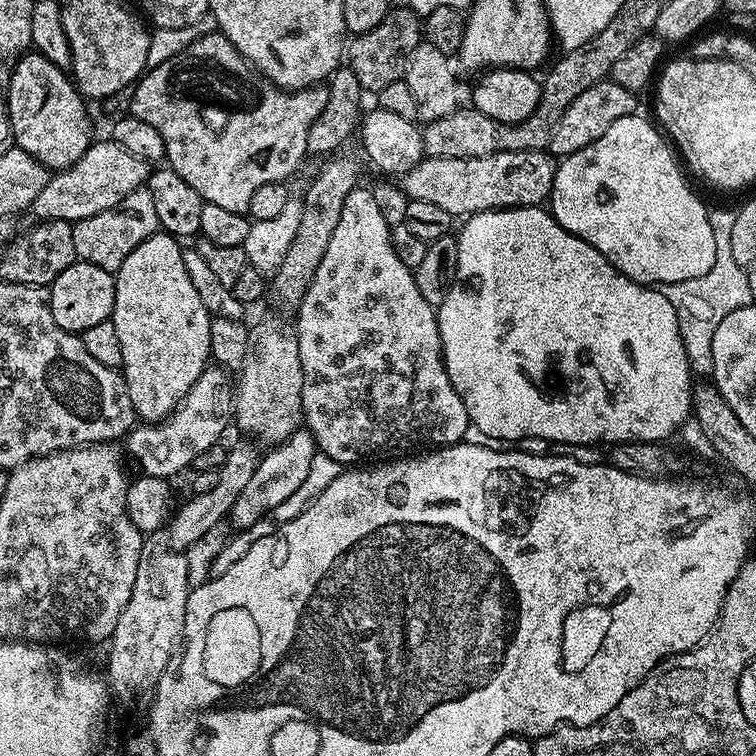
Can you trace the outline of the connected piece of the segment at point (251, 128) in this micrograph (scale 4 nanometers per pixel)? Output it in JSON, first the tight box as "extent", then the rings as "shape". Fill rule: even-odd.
{"extent":[130,30,328,214],"shape":[[[217,30],[198,38],[190,46],[186,46],[186,50],[182,50],[182,54],[174,54],[174,58],[170,58],[170,62],[162,62],[162,66],[147,69],[144,75],[136,81],[130,95],[132,95],[131,115],[142,118],[142,122],[150,122],[150,126],[154,126],[154,130],[158,130],[158,134],[162,134],[162,142],[166,142],[167,163],[178,174],[182,174],[182,179],[193,190],[198,190],[204,203],[214,203],[217,206],[222,206],[223,209],[244,214],[247,213],[250,198],[254,198],[254,190],[258,190],[258,186],[266,186],[266,182],[287,181],[289,179],[287,176],[303,162],[304,156],[309,155],[306,134],[310,134],[310,126],[314,126],[314,118],[318,118],[318,114],[322,114],[322,106],[326,106],[328,90],[324,86],[313,86],[299,90],[285,90],[276,87],[271,80],[265,78],[261,72],[257,72],[252,67],[251,62],[226,39],[223,32]]]}

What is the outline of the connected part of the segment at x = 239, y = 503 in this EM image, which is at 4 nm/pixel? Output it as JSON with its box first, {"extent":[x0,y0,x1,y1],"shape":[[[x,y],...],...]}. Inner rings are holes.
{"extent":[230,430,314,530],"shape":[[[307,430],[295,432],[290,438],[286,438],[283,444],[275,445],[268,453],[259,457],[254,478],[246,482],[242,494],[234,502],[230,513],[231,527],[236,530],[243,530],[254,526],[259,520],[265,519],[270,512],[283,509],[286,498],[306,482],[310,474],[310,462],[314,455],[314,441],[312,433]],[[236,527],[236,528],[234,528]]]}

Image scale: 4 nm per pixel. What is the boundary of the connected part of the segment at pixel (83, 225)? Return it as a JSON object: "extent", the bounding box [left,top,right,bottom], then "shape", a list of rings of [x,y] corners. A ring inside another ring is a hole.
{"extent":[72,187,160,273],"shape":[[[147,187],[130,193],[118,206],[110,210],[102,210],[102,214],[94,214],[90,218],[82,218],[72,224],[74,234],[74,250],[77,260],[85,260],[94,266],[102,266],[102,270],[116,273],[126,262],[126,257],[142,246],[146,238],[150,238],[160,228],[158,213],[154,211],[154,202],[150,198]]]}

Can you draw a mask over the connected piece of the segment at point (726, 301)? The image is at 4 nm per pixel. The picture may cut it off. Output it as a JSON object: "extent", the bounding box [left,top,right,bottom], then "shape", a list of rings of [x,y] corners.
{"extent":[657,239,754,375],"shape":[[[719,239],[712,242],[712,264],[696,276],[684,280],[659,280],[657,287],[668,289],[671,305],[678,314],[679,334],[686,346],[689,365],[697,375],[711,375],[713,370],[713,338],[722,319],[733,310],[753,303],[754,293],[746,281],[746,274],[734,261],[730,246],[721,246]]]}

